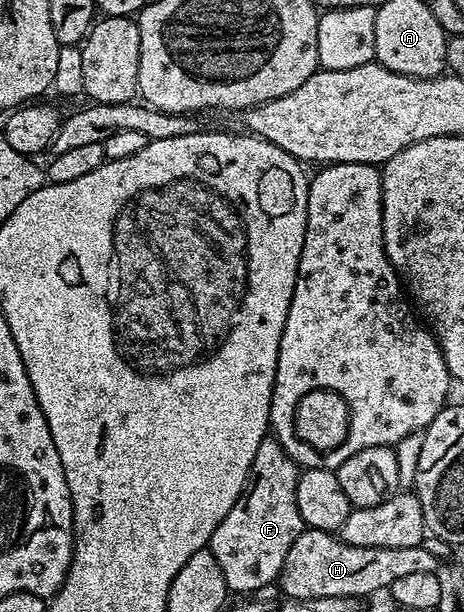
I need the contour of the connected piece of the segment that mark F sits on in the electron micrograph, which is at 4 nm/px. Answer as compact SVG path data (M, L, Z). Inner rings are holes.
M273 438L260 442L256 458L252 458L250 476L246 479L236 506L224 514L224 522L216 526L208 545L210 553L224 570L224 582L231 593L258 594L261 588L273 585L284 566L292 542L304 530L300 506L296 506L296 482L299 465L287 454L284 446Z

